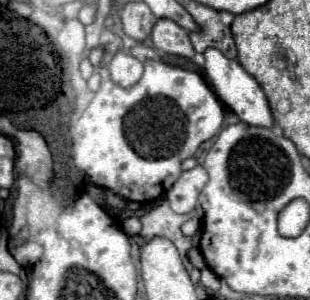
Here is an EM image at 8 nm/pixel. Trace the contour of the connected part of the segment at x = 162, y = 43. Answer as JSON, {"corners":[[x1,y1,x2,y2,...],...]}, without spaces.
{"corners":[[158,20,152,30,152,42,154,48,160,52,192,58,196,52,192,50,192,42,188,38,188,32,180,28,172,20]]}

